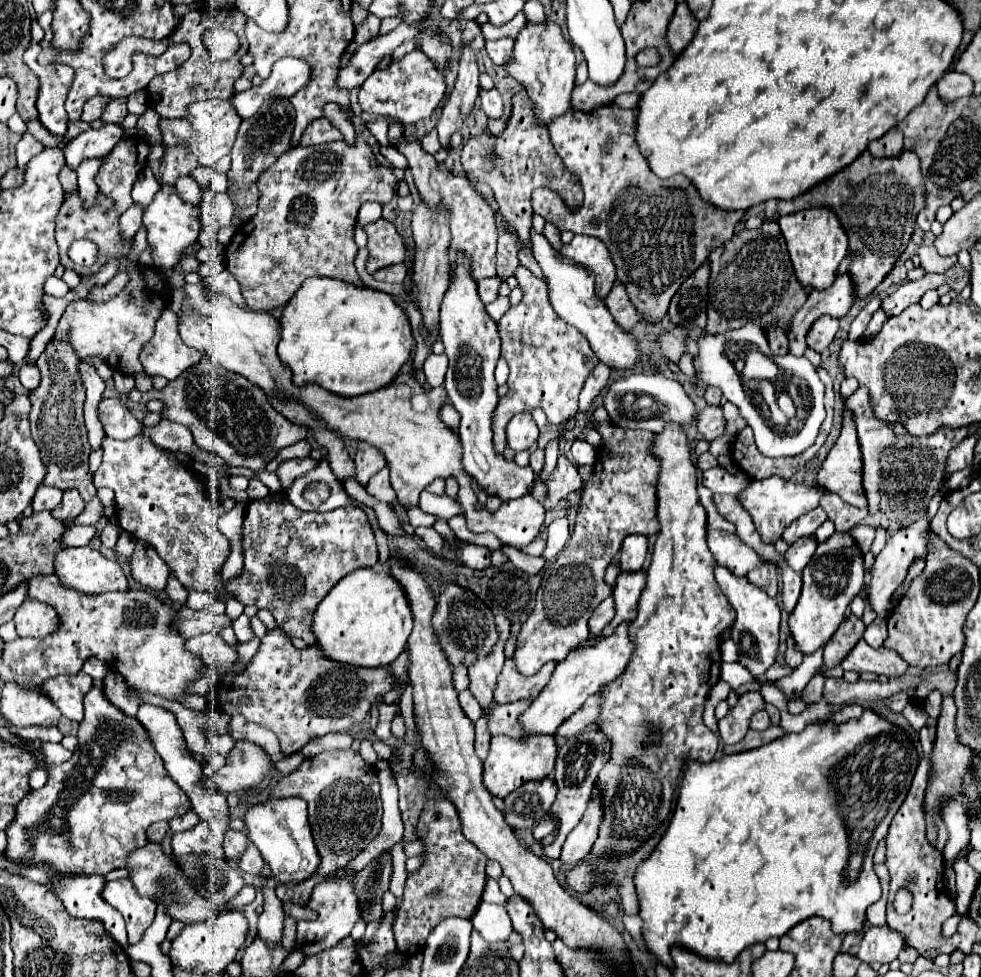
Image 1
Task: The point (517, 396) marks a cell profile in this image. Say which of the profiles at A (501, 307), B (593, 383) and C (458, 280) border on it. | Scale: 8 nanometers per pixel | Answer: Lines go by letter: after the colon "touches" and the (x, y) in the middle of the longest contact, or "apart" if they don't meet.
A: touches (504, 313)
B: touches (583, 385)
C: touches (492, 429)

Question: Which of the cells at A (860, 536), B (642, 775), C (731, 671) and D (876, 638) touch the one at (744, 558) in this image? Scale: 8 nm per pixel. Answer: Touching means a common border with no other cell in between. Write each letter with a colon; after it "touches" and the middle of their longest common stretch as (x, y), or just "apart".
A: apart
B: touches (709, 549)
C: apart
D: apart

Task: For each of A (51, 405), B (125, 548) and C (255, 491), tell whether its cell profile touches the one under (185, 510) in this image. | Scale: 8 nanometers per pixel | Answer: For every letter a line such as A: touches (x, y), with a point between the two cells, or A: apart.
A: touches (93, 481)
B: touches (131, 535)
C: apart

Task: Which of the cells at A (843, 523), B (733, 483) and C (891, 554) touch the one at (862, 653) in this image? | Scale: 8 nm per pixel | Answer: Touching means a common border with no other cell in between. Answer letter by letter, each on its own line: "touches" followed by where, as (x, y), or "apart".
A: apart
B: apart
C: apart

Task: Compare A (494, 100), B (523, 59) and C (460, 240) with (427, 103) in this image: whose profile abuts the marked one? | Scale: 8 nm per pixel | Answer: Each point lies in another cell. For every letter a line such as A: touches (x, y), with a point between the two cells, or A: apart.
A: apart
B: apart
C: touches (399, 139)

